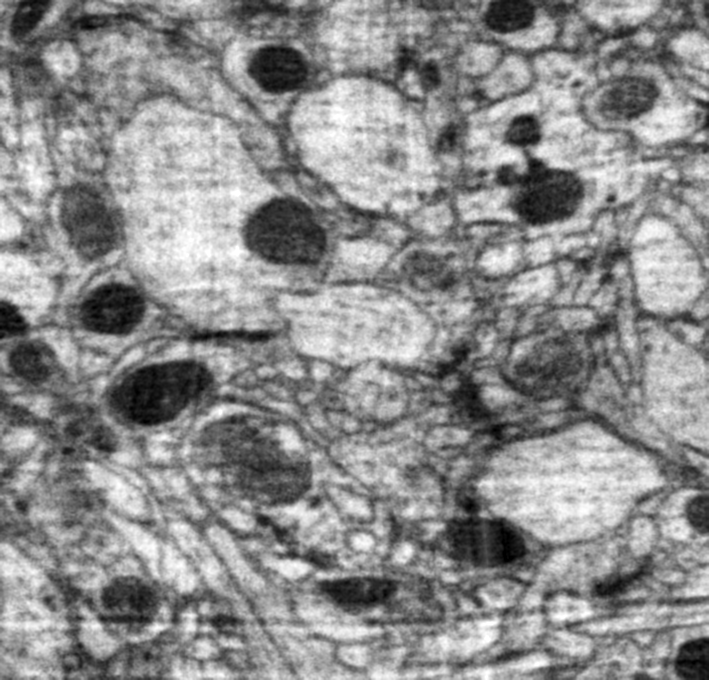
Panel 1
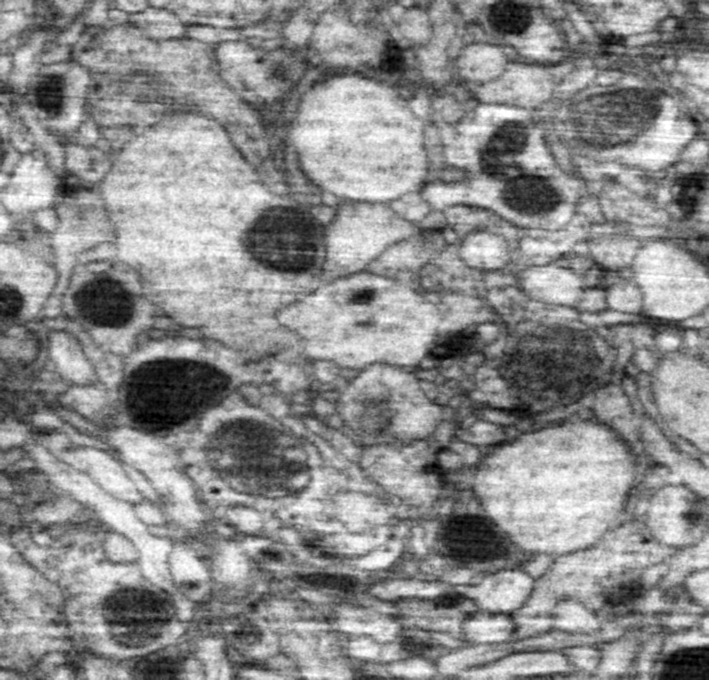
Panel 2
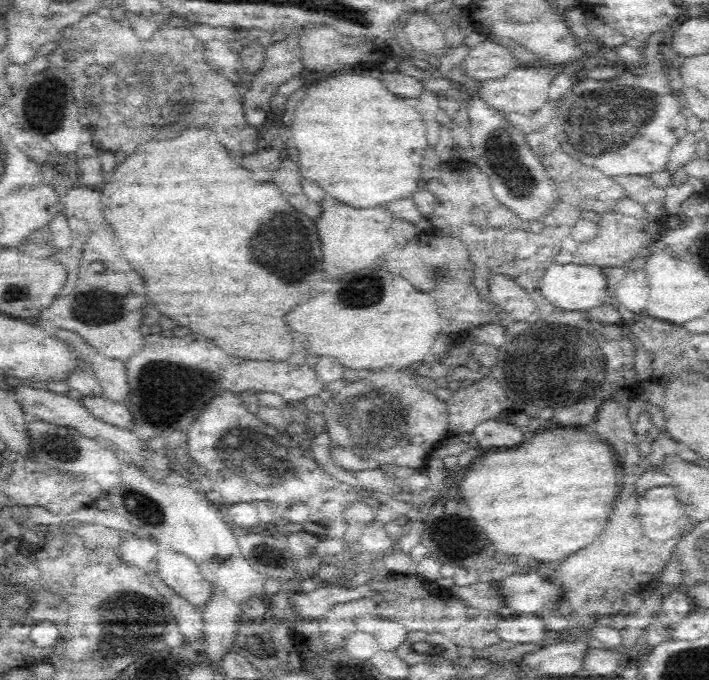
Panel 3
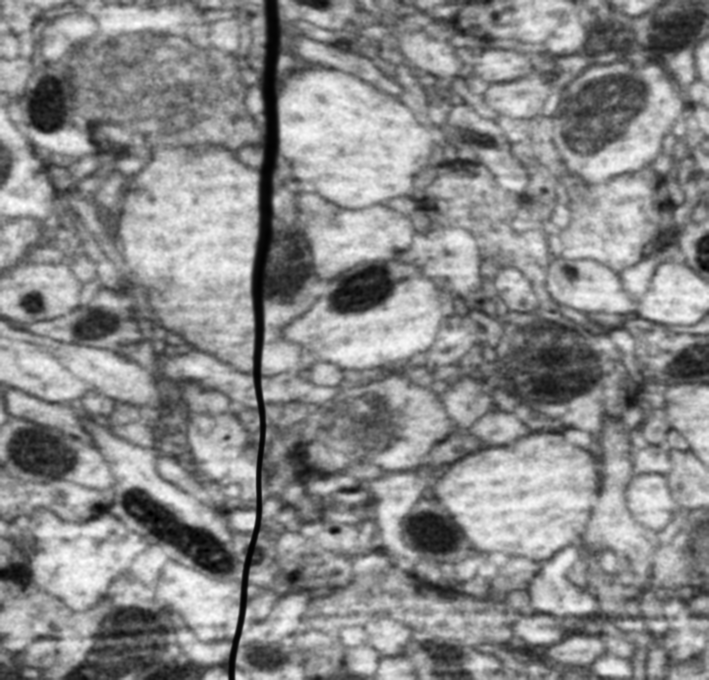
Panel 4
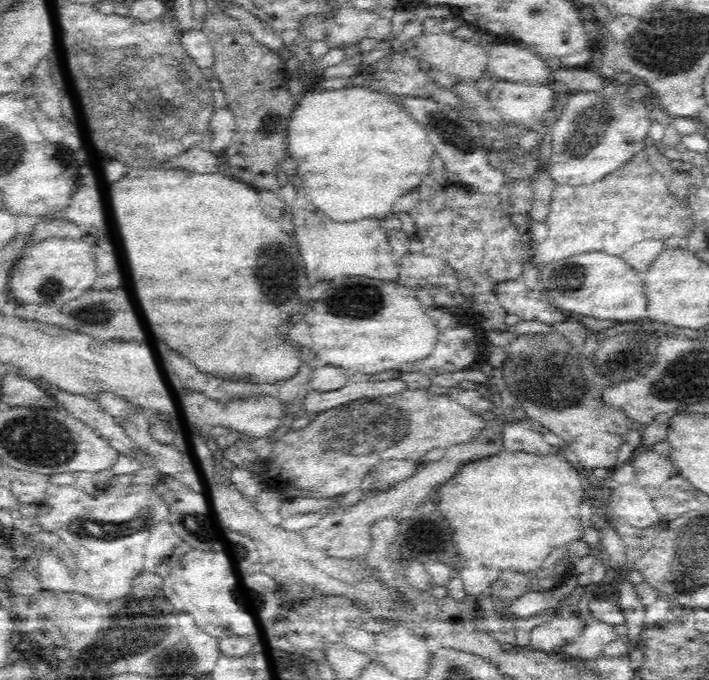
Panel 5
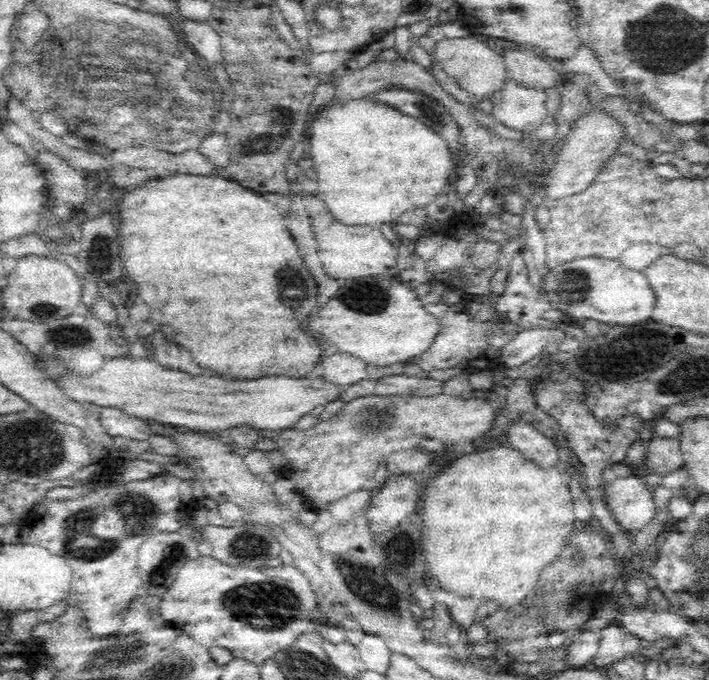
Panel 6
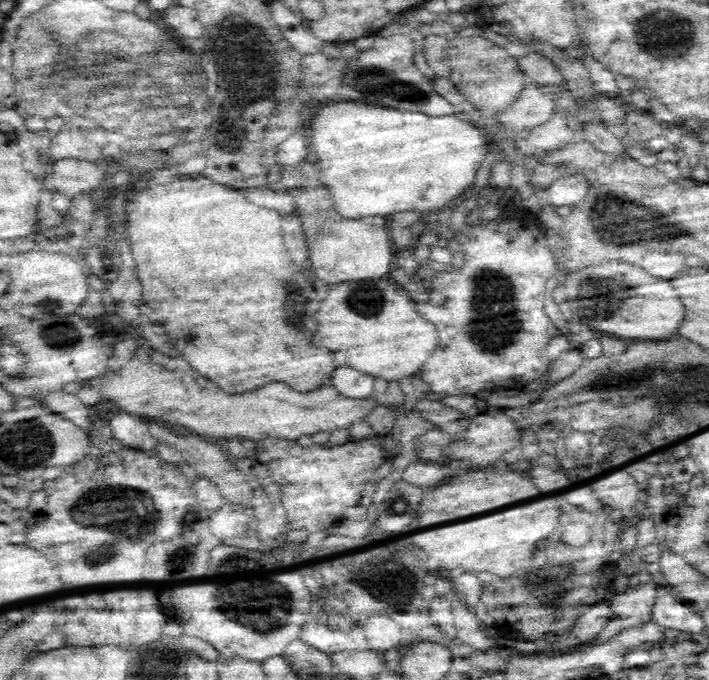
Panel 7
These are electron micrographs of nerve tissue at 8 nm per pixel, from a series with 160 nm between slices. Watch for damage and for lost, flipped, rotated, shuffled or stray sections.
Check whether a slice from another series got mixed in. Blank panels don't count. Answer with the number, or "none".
none

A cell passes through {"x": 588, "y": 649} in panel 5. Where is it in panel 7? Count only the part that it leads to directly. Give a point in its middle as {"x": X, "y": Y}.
{"x": 629, "y": 610}

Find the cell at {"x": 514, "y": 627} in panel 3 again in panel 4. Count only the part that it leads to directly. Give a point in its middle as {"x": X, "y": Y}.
{"x": 536, "y": 630}

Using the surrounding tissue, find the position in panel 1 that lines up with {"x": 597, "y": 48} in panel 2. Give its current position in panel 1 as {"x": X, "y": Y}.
{"x": 599, "y": 34}

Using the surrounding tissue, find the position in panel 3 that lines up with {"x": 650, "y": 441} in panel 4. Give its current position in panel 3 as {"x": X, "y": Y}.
{"x": 653, "y": 453}

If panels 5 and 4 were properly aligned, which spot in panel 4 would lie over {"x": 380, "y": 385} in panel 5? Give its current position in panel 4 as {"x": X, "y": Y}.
{"x": 378, "y": 383}

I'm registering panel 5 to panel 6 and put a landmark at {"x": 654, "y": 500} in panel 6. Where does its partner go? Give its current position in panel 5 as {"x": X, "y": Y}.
{"x": 646, "y": 501}

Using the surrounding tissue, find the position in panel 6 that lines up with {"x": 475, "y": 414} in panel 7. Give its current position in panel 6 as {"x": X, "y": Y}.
{"x": 472, "y": 393}

